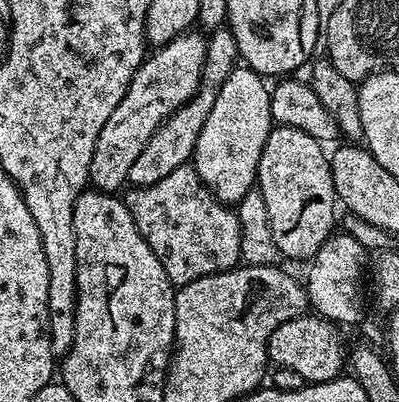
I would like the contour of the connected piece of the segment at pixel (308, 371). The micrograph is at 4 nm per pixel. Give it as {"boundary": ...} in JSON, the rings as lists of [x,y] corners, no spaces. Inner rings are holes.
{"boundary":[[[307,312],[299,318],[286,320],[268,341],[268,361],[276,368],[290,368],[304,378],[305,383],[329,382],[341,377],[346,366],[346,345],[340,335],[341,327],[315,313]]]}

